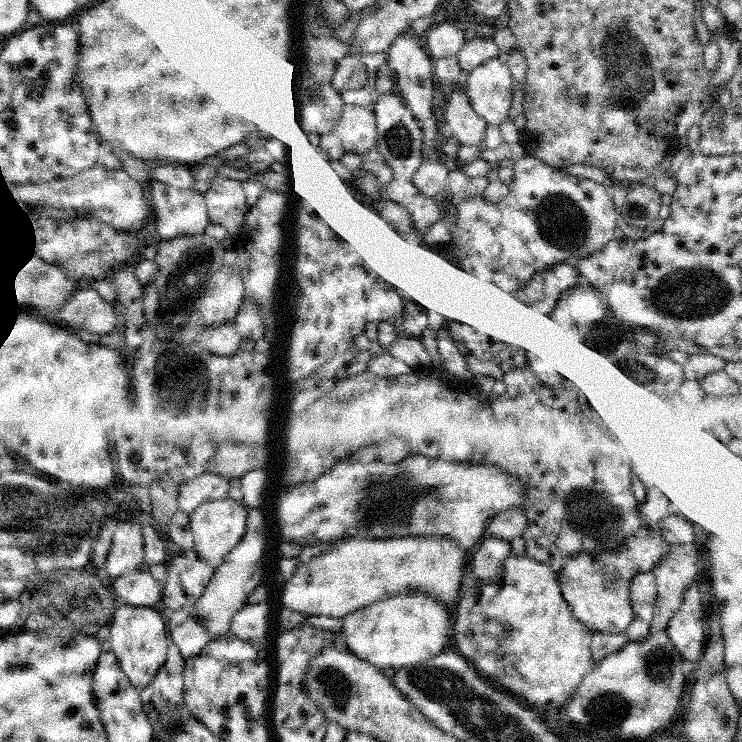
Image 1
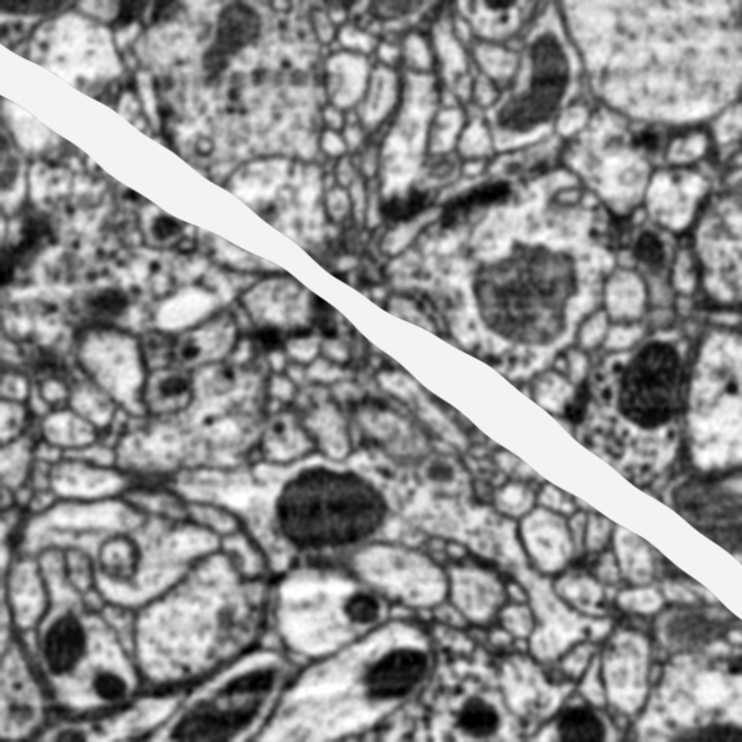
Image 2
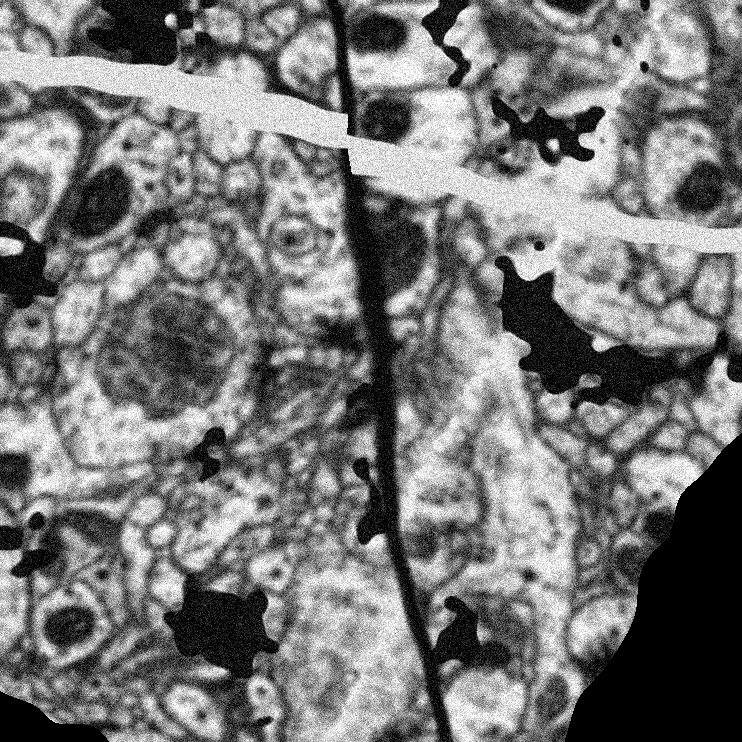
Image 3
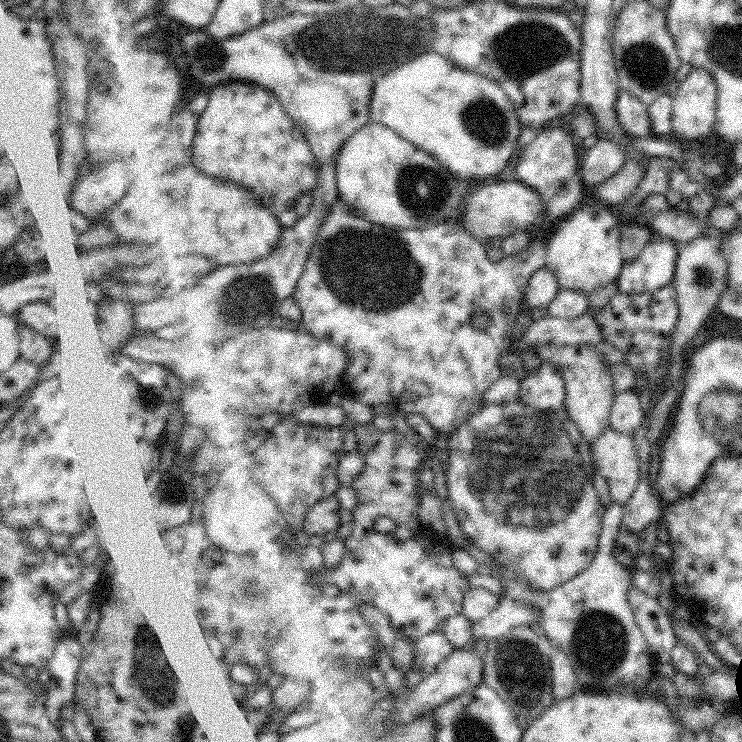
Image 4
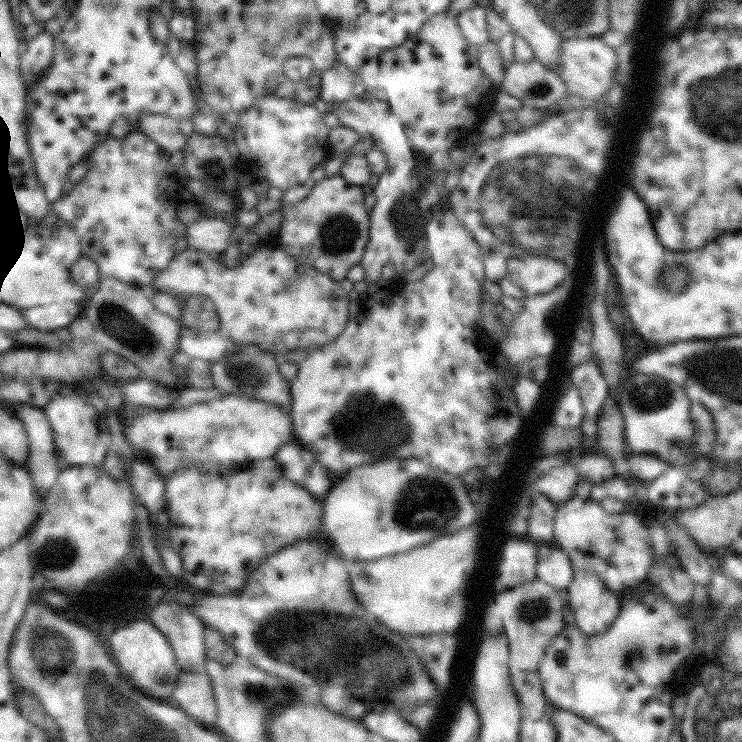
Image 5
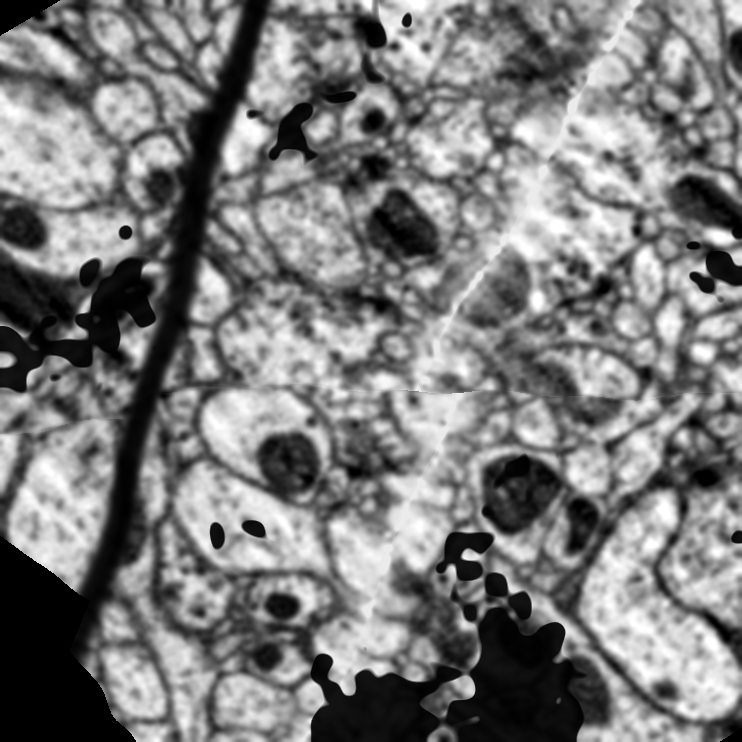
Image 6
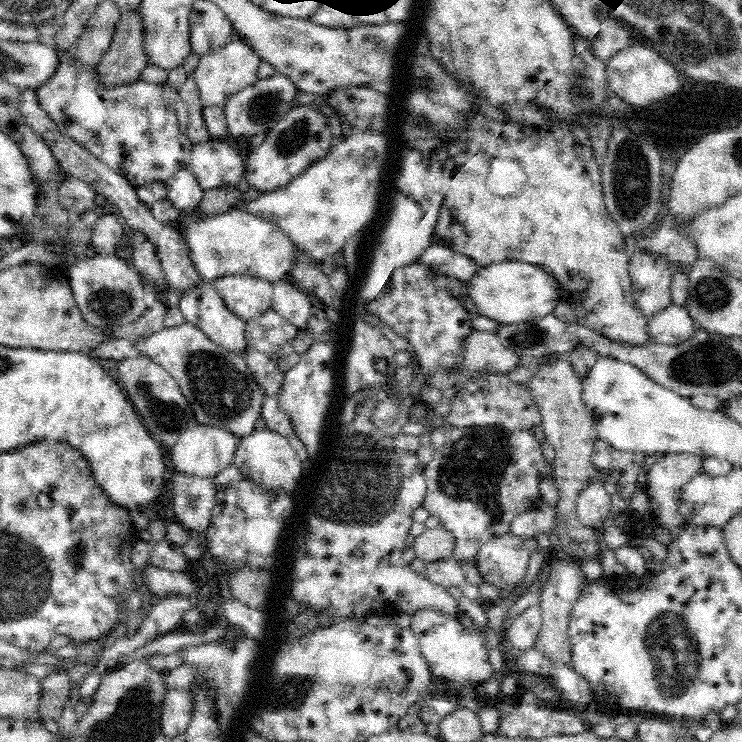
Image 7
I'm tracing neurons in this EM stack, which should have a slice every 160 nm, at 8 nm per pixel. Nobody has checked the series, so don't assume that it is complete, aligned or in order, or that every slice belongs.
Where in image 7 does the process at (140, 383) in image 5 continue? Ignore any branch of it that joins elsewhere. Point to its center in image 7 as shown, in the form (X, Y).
(670, 326)

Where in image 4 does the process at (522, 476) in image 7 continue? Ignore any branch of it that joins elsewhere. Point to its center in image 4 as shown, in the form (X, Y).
(297, 464)

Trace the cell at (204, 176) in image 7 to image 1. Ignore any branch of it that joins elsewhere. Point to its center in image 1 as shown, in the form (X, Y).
(253, 621)

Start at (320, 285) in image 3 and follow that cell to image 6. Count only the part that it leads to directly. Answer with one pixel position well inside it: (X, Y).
(294, 348)

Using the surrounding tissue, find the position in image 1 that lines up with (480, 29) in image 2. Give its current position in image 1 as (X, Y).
(363, 3)

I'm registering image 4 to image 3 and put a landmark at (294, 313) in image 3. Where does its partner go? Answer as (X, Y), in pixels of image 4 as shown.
(444, 380)

